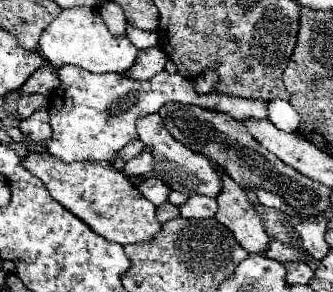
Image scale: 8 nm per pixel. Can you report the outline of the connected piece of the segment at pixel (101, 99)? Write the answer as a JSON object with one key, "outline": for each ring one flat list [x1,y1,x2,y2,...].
{"outline":[[61,66,57,70,61,86,51,94,49,124,53,138,47,142,47,150,63,162,75,160,112,161,116,153,131,140,137,140,135,120,147,114,157,113,167,102,195,104,205,110,227,112,235,120,265,120,267,102,251,98,235,98,223,94,199,96,193,90,191,80,181,74,169,74,167,70,155,74,151,80,133,80,125,74,93,74,75,66]]}

